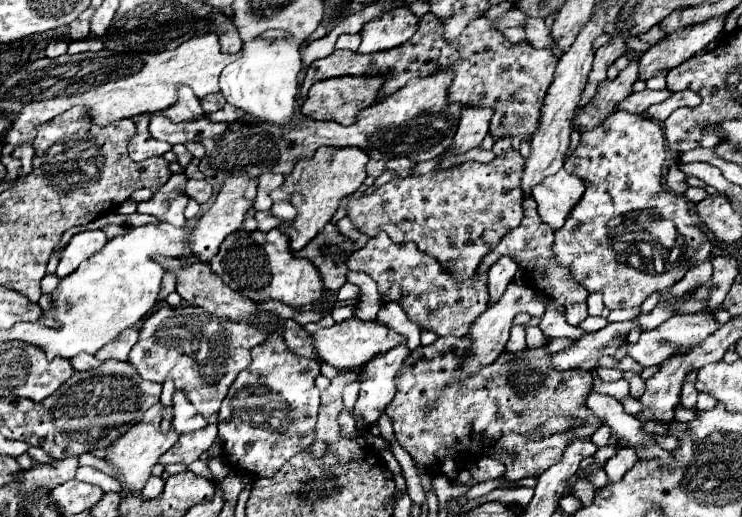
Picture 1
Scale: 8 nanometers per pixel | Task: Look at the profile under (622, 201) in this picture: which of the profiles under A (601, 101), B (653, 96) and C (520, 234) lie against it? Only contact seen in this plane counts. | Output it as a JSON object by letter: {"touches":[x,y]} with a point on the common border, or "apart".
{"A":{"touches":[599,124]},"B":{"touches":[631,112]},"C":{"touches":[566,267]}}

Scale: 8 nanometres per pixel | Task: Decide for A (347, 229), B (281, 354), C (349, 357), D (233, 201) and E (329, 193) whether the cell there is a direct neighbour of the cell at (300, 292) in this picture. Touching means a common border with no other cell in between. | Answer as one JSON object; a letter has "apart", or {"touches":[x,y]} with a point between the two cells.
{"A":"apart","B":"apart","C":"apart","D":{"touches":[222,242]},"E":{"touches":[287,238]}}

